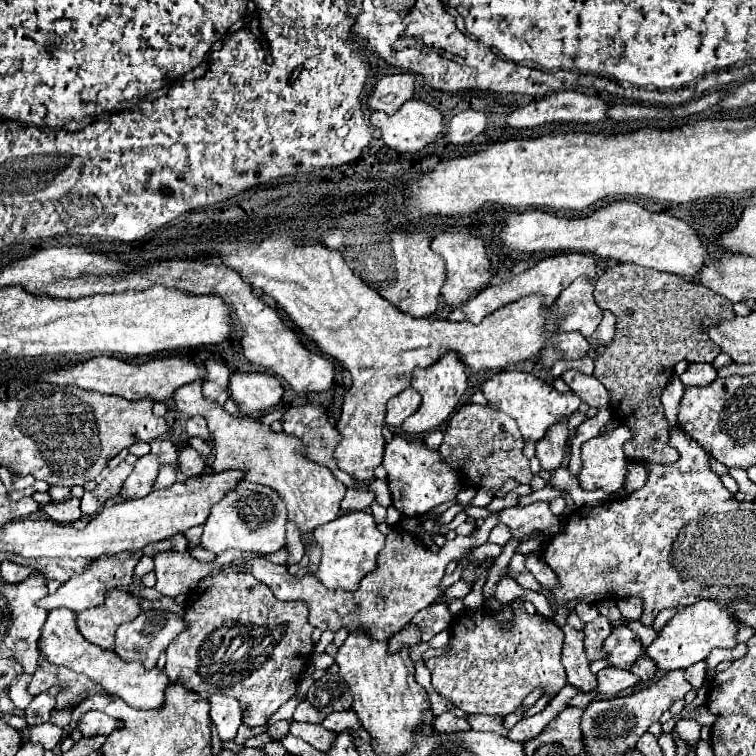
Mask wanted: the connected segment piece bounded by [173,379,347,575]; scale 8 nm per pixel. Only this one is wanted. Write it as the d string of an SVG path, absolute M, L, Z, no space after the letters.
M193 381L183 385L173 395L175 405L185 415L201 415L209 423L209 431L215 447L213 471L225 469L241 469L245 471L245 479L251 483L263 483L279 493L287 507L287 519L299 527L303 539L309 541L307 557L309 557L309 575L315 575L319 569L319 545L313 539L313 531L333 519L339 517L339 503L347 491L347 487L335 479L335 475L303 455L303 443L295 439L295 435L273 433L267 425L259 423L251 417L233 417L221 405L207 401L201 393L201 381Z

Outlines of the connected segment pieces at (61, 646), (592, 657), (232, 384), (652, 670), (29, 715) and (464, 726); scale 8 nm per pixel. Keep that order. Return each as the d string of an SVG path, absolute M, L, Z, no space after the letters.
M53 609L41 629L41 641L39 649L47 655L51 665L61 665L67 669L73 669L77 673L87 675L95 683L99 683L103 689L119 695L127 705L133 709L159 709L163 707L163 695L165 687L169 687L169 679L161 669L145 669L141 663L127 663L119 659L115 651L105 651L101 647L95 647L93 643L87 643L83 635L77 629L77 613L67 609Z
M599 615L595 621L585 625L585 653L587 653L587 661L593 663L597 659L605 659L605 655L601 653L603 641L611 635L611 623L607 617Z
M235 373L229 381L229 393L243 415L255 415L279 405L283 387L267 373Z
M641 657L637 663L635 663L635 667L631 669L643 683L647 683L647 681L651 681L653 677L655 677L655 673L657 673L657 667L655 667L655 663L651 661L651 657Z
M51 687L49 691L33 697L33 701L25 709L25 721L29 727L49 721L49 713L55 705L55 693L59 693L59 687Z
M443 713L437 717L435 729L439 733L455 733L455 731L467 731L471 729L471 725L467 723L467 719L459 719L453 713Z

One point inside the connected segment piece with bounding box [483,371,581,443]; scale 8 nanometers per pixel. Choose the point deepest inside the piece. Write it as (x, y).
(535, 405)

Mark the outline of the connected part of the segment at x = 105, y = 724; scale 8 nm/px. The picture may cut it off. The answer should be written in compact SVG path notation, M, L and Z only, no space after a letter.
M89 711L83 715L83 719L79 721L79 731L85 735L85 737L95 737L95 735L111 735L111 731L123 727L119 723L119 719L115 717L109 717L105 713L99 713L99 711Z

